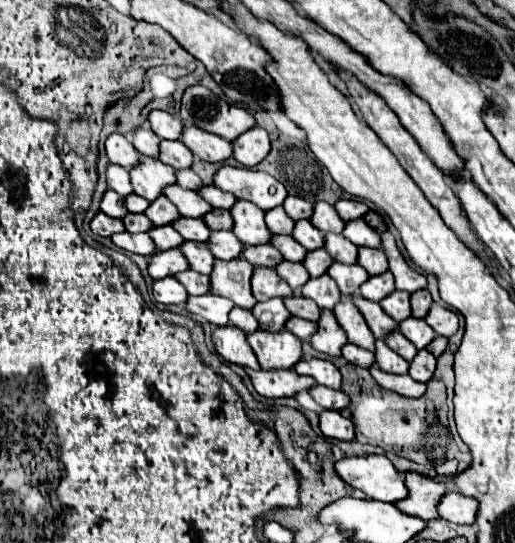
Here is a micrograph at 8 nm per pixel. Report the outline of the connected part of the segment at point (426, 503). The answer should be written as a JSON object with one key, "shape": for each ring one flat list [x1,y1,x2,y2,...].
{"shape":[[412,471,404,473,404,481,410,489,410,497,406,497,406,501,396,501,398,509,402,509,402,513,410,513,412,517,436,519,436,503,446,493,446,487,436,479,432,481,430,477]]}

